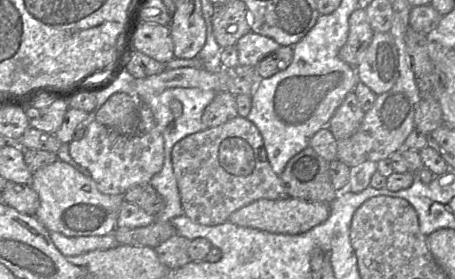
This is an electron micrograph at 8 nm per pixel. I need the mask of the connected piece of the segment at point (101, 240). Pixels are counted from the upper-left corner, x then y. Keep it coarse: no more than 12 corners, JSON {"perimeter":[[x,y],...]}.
{"perimeter":[[113,234],[50,237],[64,256],[107,250],[120,244]]}

